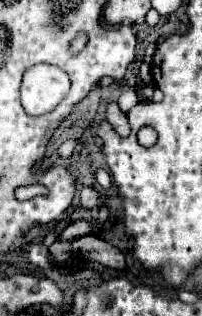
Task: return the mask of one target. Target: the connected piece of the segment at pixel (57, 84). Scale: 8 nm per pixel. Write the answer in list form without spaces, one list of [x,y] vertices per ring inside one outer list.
[[[37,64],[23,76],[21,104],[31,116],[51,112],[51,108],[57,106],[69,92],[70,86],[69,76],[61,68]]]

